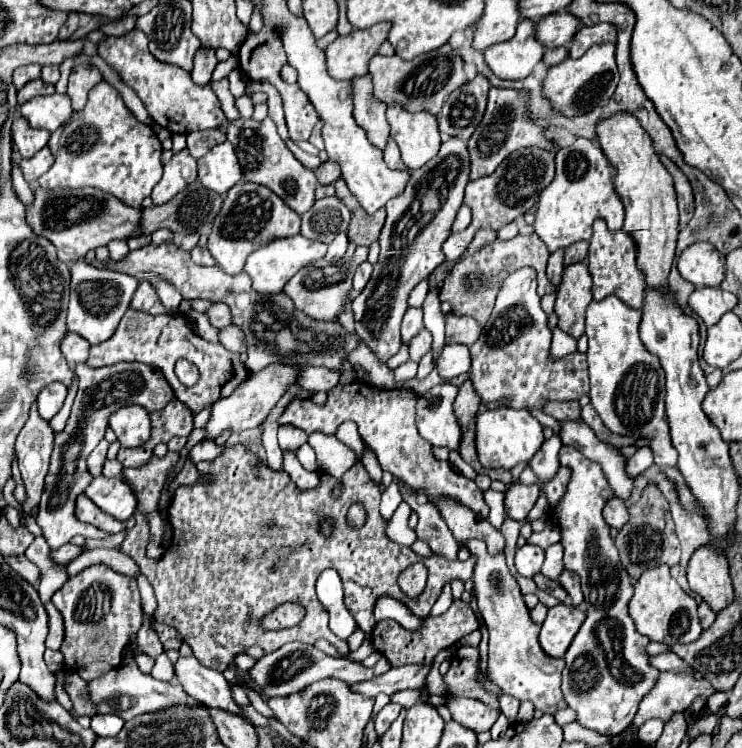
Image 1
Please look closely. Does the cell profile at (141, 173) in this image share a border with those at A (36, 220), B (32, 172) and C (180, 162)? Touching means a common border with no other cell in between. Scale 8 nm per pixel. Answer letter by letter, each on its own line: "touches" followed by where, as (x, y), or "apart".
A: touches (94, 187)
B: touches (44, 173)
C: touches (158, 180)

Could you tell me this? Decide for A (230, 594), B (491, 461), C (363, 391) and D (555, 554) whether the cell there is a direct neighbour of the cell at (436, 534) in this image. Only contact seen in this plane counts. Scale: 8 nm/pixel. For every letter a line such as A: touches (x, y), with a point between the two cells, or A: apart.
A: touches (445, 557)
B: apart
C: touches (408, 484)
D: apart

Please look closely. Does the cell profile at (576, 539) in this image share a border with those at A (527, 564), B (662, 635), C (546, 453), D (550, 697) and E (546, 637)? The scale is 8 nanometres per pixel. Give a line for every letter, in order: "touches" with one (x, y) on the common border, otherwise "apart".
A: apart
B: touches (632, 618)
C: touches (558, 456)
D: touches (561, 683)
E: touches (576, 632)

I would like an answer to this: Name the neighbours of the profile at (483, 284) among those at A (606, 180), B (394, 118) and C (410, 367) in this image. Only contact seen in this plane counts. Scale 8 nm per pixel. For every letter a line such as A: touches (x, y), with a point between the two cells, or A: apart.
A: touches (542, 241)
B: apart
C: apart

